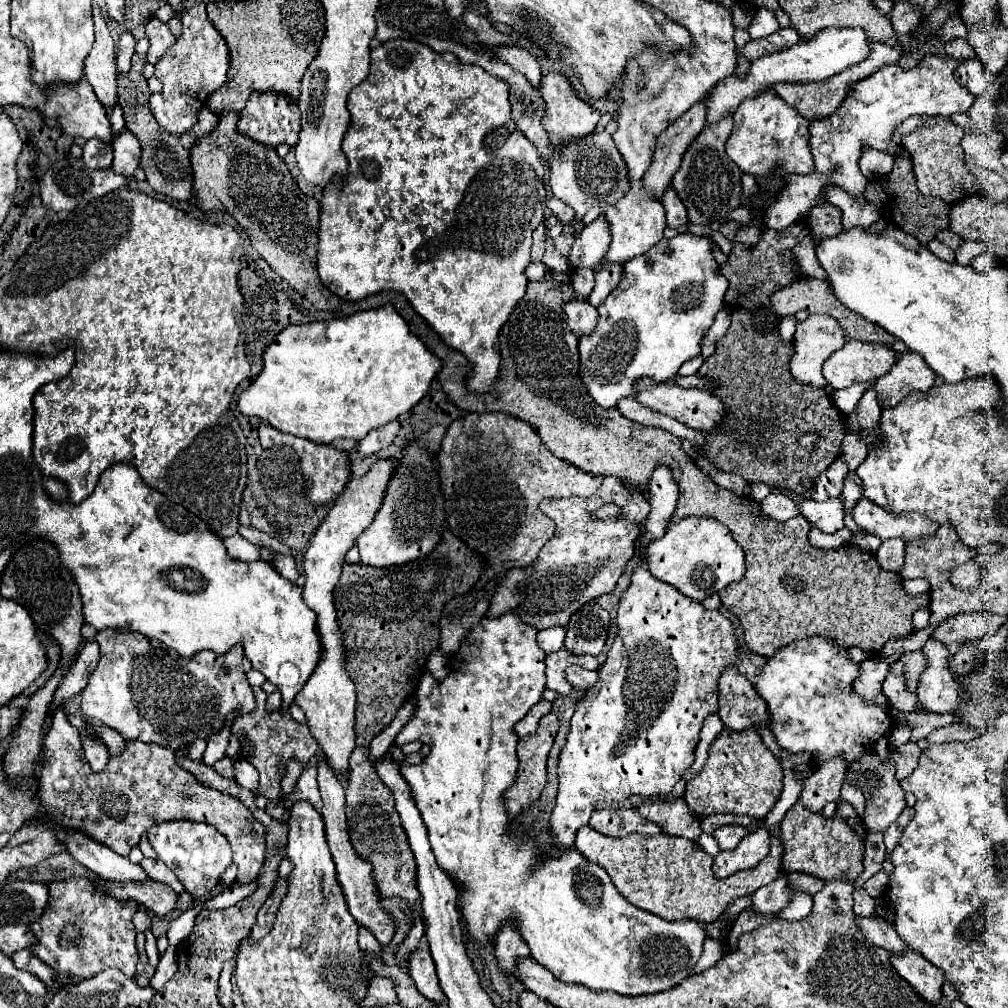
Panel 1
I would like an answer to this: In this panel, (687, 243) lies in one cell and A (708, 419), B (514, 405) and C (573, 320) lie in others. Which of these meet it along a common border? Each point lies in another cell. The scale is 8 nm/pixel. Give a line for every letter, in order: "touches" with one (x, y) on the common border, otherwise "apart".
A: touches (650, 378)
B: touches (584, 383)
C: touches (593, 328)

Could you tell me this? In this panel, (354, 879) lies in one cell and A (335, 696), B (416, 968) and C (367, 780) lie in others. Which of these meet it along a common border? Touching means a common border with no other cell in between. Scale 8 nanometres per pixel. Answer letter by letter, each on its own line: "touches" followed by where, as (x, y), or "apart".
A: touches (328, 763)
B: apart
C: touches (353, 846)

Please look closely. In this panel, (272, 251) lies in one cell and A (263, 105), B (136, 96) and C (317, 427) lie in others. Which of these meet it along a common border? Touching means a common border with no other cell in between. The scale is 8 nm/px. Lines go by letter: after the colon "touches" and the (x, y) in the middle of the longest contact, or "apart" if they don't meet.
A: touches (250, 138)
B: touches (190, 153)
C: touches (363, 310)

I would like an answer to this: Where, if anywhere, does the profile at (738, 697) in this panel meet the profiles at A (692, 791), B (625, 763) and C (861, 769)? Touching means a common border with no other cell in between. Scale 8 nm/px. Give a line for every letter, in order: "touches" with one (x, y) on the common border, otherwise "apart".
A: touches (740, 730)
B: touches (718, 687)
C: touches (764, 702)

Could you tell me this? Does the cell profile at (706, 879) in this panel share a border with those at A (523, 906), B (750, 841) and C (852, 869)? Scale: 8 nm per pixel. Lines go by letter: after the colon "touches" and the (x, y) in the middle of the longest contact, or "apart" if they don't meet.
A: touches (627, 899)
B: touches (727, 876)
C: touches (782, 846)

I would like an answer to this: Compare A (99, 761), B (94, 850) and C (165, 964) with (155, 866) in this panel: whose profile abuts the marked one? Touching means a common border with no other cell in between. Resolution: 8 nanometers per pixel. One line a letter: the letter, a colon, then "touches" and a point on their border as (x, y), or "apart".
A: apart
B: touches (145, 870)
C: apart

